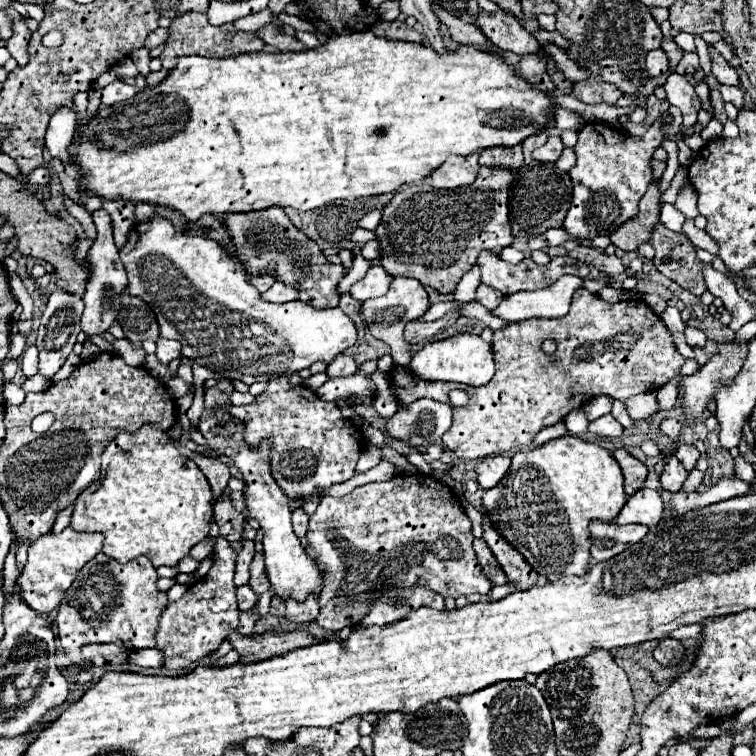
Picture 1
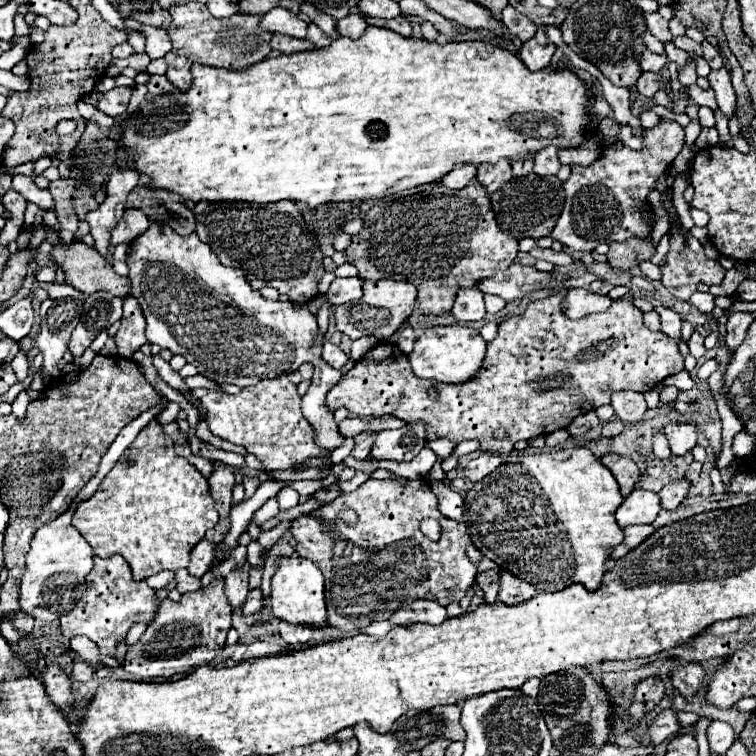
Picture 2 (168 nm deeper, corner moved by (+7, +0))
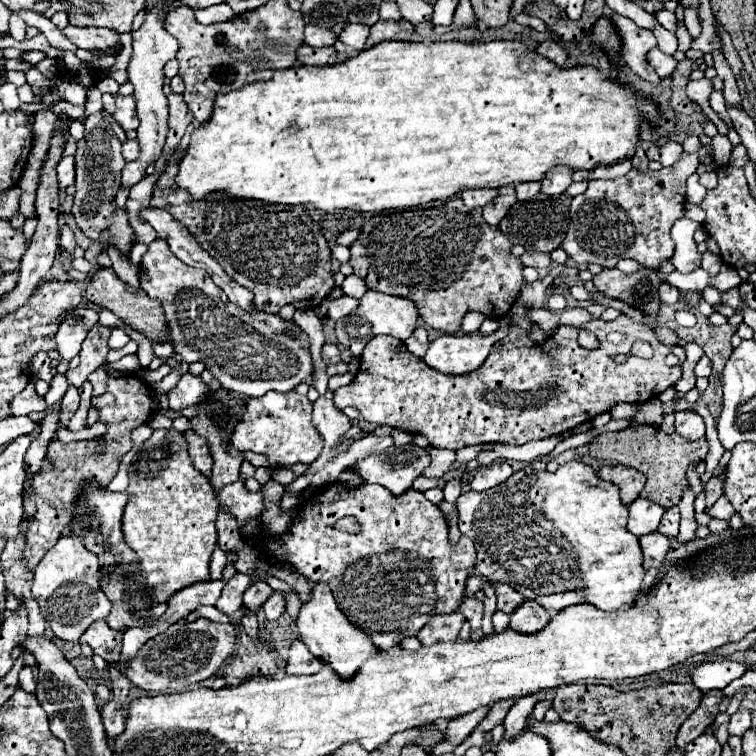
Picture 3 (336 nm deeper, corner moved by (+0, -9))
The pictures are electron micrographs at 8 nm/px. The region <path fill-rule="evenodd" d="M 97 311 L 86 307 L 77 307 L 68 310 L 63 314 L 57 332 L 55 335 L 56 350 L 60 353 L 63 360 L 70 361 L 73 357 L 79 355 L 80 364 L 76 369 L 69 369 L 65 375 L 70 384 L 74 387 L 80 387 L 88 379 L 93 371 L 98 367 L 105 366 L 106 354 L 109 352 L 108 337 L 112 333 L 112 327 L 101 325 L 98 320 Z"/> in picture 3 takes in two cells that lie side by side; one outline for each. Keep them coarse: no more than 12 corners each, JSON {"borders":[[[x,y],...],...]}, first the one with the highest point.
{"borders":[[[77,307],[63,314],[55,335],[63,360],[79,355],[99,320],[97,311]],[[112,327],[90,328],[79,352],[80,364],[68,368],[67,380],[82,386],[106,365]]]}

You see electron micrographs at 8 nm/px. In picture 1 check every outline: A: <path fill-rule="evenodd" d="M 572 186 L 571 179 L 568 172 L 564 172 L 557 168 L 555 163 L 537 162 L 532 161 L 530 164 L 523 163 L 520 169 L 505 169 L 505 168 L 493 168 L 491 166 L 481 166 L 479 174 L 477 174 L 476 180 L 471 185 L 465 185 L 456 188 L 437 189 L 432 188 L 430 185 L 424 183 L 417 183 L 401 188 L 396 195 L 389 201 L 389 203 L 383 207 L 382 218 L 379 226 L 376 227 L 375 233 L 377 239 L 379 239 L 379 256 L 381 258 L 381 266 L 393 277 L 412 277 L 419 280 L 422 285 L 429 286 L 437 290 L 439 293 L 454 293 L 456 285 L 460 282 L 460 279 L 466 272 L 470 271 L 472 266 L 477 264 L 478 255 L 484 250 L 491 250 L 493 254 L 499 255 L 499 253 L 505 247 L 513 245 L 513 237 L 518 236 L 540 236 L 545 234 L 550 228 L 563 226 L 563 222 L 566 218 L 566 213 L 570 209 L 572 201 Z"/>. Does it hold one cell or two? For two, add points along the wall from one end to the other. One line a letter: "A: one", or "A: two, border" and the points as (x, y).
A: two, border (517, 169), (509, 187), (507, 203), (510, 230), (513, 236)

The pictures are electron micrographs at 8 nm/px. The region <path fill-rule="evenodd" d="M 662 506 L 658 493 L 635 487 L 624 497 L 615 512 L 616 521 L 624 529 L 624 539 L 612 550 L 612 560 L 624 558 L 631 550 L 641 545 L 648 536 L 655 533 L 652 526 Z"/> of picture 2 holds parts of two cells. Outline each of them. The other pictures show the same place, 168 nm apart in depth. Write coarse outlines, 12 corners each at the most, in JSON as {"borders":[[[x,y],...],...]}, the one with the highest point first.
{"borders":[[[635,487],[615,512],[621,529],[652,525],[658,493]],[[631,525],[612,550],[612,560],[624,558],[655,533],[652,525]]]}

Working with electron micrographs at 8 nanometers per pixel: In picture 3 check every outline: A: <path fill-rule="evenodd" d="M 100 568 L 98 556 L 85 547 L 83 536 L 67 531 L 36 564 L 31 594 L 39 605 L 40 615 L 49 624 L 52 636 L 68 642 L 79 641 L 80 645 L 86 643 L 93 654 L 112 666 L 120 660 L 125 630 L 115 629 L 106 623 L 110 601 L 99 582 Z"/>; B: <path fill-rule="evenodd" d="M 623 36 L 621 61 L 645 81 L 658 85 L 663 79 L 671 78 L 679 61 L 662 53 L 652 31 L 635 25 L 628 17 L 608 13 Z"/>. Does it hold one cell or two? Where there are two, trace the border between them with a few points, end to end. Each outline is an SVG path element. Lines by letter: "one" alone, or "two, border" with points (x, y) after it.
A: two, border (104, 620), (97, 619), (92, 622), (83, 631), (79, 640)
B: two, border (656, 46), (646, 54), (646, 61), (661, 79)

